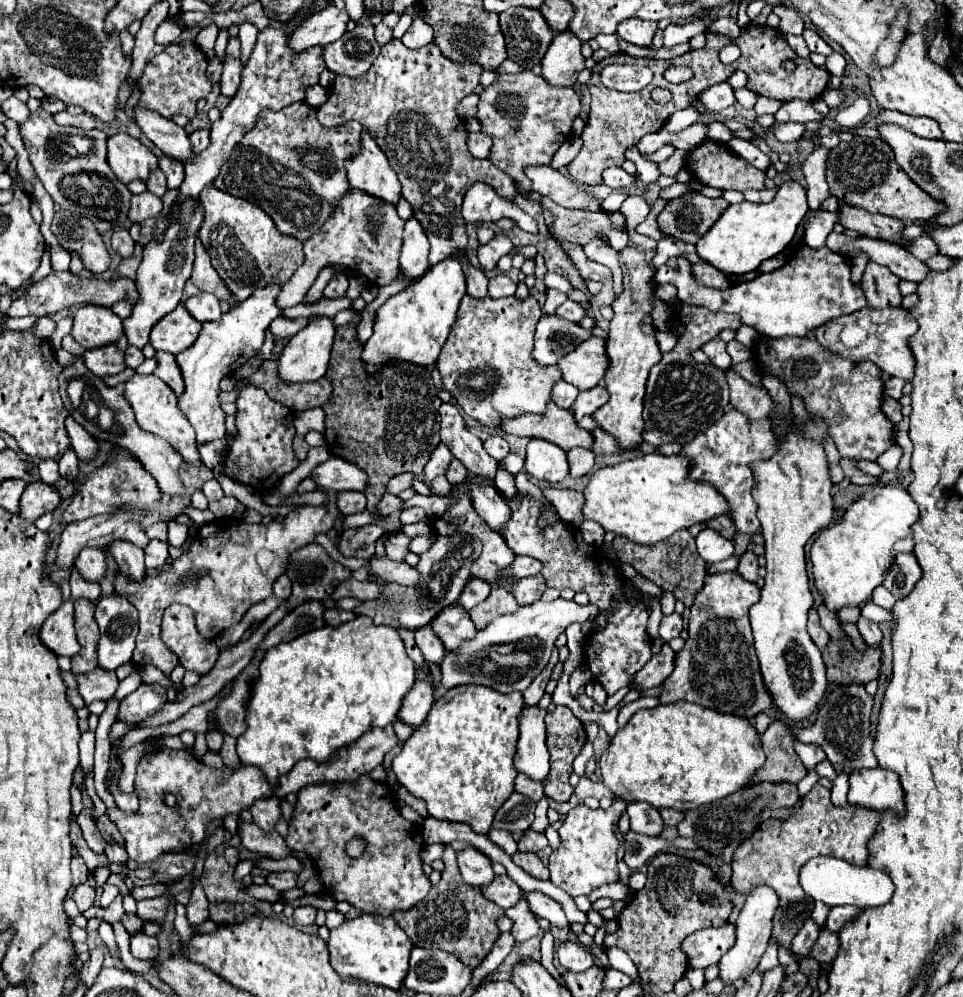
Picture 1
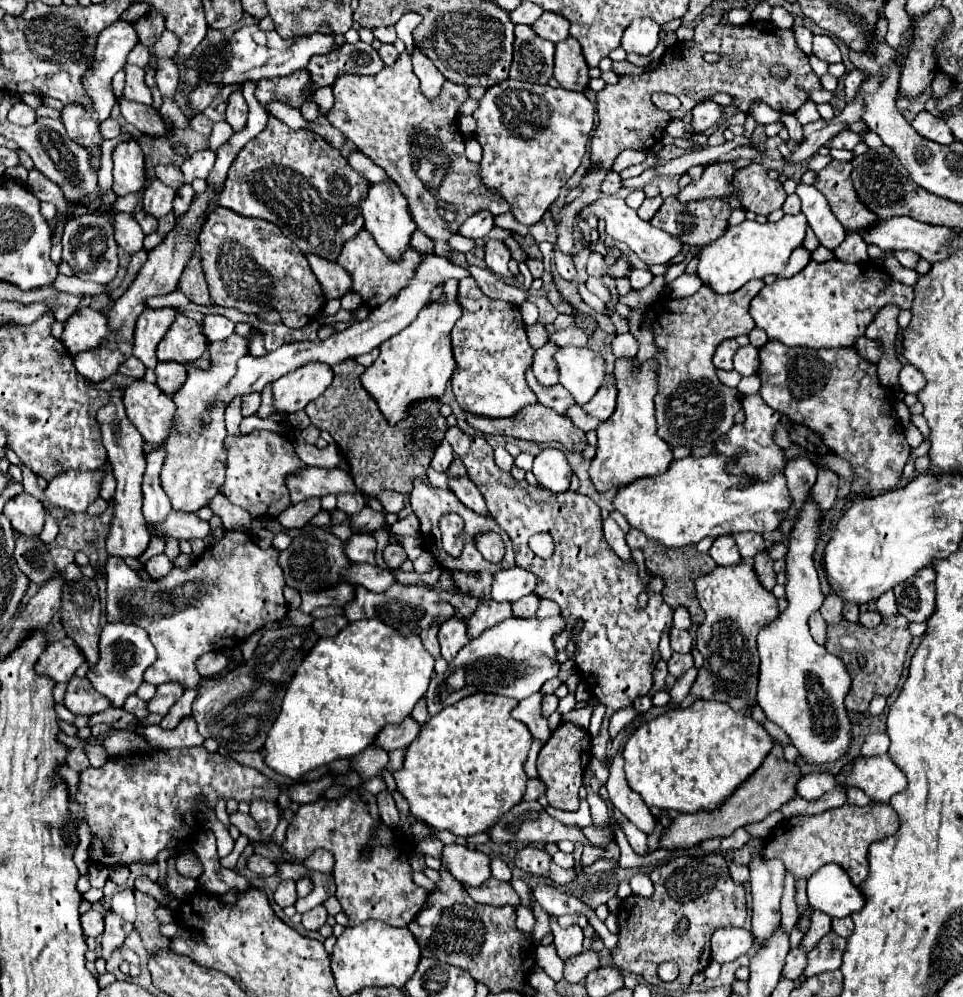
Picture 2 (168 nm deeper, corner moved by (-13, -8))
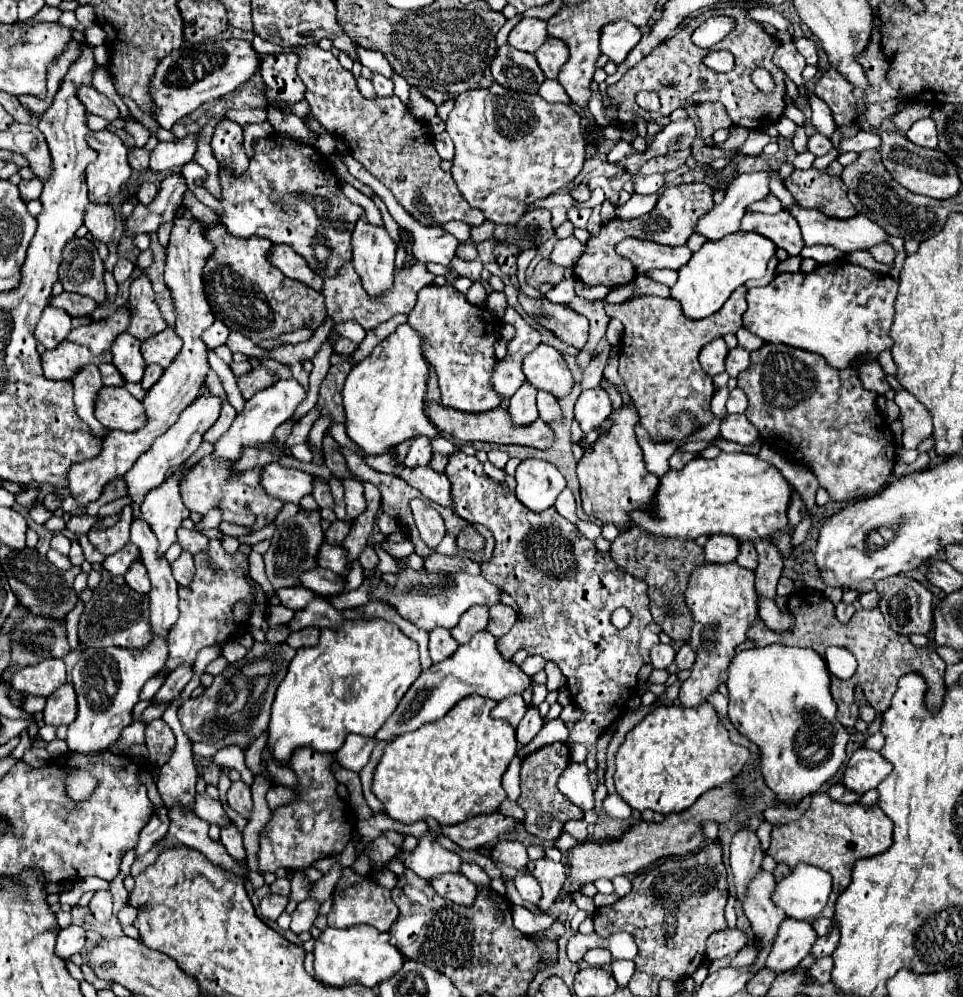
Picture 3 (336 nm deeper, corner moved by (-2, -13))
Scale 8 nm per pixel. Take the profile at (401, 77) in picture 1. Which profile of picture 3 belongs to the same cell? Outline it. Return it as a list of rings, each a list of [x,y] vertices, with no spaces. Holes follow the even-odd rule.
[[[304,45],[296,47],[294,53],[298,55],[296,71],[306,85],[304,99],[310,105],[308,117],[316,119],[330,135],[344,141],[352,151],[352,157],[384,183],[418,223],[432,227],[446,221],[464,221],[468,225],[482,225],[486,221],[482,211],[468,207],[452,175],[440,169],[440,157],[432,145],[428,127],[406,113],[396,95],[366,101],[360,95],[352,73],[342,69],[330,51],[324,51],[318,45]]]

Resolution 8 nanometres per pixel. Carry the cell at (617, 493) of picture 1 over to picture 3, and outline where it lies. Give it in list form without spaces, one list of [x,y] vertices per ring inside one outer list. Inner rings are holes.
[[[720,453],[718,457],[714,459],[702,459],[702,457],[696,457],[692,459],[684,469],[680,471],[668,471],[662,479],[660,479],[660,487],[658,487],[658,495],[654,499],[654,513],[656,517],[652,517],[650,513],[646,511],[634,511],[632,513],[632,519],[638,527],[646,529],[648,533],[652,535],[660,535],[660,537],[682,537],[682,539],[696,539],[698,535],[718,535],[718,533],[724,533],[724,535],[734,535],[742,541],[746,539],[764,539],[764,537],[770,537],[772,533],[784,529],[788,525],[788,517],[786,517],[786,511],[788,511],[788,505],[790,505],[790,497],[792,497],[792,485],[784,479],[784,475],[770,463],[758,459],[756,455],[748,455],[748,453]]]

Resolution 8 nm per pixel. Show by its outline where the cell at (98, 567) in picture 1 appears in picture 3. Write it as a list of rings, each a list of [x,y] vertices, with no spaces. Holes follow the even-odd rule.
[[[54,533],[50,545],[52,545],[56,551],[60,551],[62,555],[68,555],[68,551],[70,551],[70,539],[64,537],[62,533]]]

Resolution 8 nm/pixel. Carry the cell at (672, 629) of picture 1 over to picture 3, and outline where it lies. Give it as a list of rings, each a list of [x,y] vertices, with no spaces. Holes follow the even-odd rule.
[[[658,643],[656,647],[652,647],[650,651],[650,665],[654,669],[666,669],[672,661],[674,661],[674,649],[670,645],[664,645],[664,643]]]

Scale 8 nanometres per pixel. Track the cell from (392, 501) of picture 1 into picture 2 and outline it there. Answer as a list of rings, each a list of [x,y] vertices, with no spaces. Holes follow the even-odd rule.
[[[365,508],[363,512],[351,516],[351,526],[357,526],[361,532],[375,532],[379,528],[387,528],[387,522],[385,522],[385,510],[377,512],[373,508]]]

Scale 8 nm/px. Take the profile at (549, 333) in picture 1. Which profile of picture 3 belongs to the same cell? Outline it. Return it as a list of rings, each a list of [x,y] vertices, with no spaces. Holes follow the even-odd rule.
[[[524,383],[520,391],[516,391],[510,399],[512,411],[512,425],[514,427],[526,427],[528,423],[534,423],[538,419],[538,409],[536,409],[536,387],[530,383]]]

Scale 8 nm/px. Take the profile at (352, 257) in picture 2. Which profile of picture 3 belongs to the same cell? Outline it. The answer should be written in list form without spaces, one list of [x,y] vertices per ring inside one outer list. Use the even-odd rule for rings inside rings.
[[[346,263],[340,273],[334,277],[334,279],[324,279],[324,285],[322,285],[322,295],[326,299],[326,309],[328,309],[328,315],[332,319],[334,325],[338,323],[344,323],[344,321],[356,321],[358,325],[362,325],[366,331],[374,329],[376,325],[392,319],[396,313],[410,313],[414,303],[416,303],[416,295],[422,287],[430,285],[434,281],[434,275],[426,269],[424,263],[414,263],[410,267],[402,267],[400,271],[394,273],[394,285],[390,291],[386,291],[382,297],[378,299],[370,299],[366,295],[366,291],[362,289],[360,285],[360,277],[356,275],[352,263]]]

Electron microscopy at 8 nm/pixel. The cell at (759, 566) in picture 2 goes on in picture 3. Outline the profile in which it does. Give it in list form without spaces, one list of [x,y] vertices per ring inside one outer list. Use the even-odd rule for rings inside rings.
[[[756,539],[754,547],[756,547],[758,559],[760,559],[758,569],[754,571],[756,573],[756,593],[762,595],[762,597],[770,597],[772,599],[772,597],[776,597],[776,583],[778,583],[778,579],[782,575],[782,553],[776,547],[776,543],[772,543],[770,539]]]

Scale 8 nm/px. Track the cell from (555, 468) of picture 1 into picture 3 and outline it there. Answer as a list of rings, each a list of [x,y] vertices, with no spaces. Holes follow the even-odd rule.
[[[526,459],[516,469],[516,497],[530,511],[540,513],[552,507],[564,487],[564,475],[548,461]]]

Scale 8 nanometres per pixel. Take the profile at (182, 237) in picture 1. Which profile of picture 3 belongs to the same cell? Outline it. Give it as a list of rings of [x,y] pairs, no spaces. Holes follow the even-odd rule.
[[[120,333],[112,345],[112,365],[124,375],[126,383],[140,383],[146,367],[140,355],[140,341],[134,341],[130,333]]]

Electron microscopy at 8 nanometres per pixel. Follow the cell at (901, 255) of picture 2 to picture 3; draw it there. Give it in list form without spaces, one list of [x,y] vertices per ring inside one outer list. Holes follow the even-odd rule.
[[[878,243],[876,247],[870,247],[868,253],[880,263],[894,263],[894,257],[896,257],[896,251],[890,243]]]

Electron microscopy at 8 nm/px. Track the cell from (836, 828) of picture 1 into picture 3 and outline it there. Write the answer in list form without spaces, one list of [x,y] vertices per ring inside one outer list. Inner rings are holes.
[[[816,793],[810,799],[810,807],[798,821],[772,829],[768,853],[774,857],[774,861],[782,861],[788,867],[794,867],[802,861],[828,871],[834,879],[834,891],[842,893],[850,885],[854,863],[858,859],[880,855],[890,845],[892,821],[878,805],[842,805],[832,801],[828,793]]]

